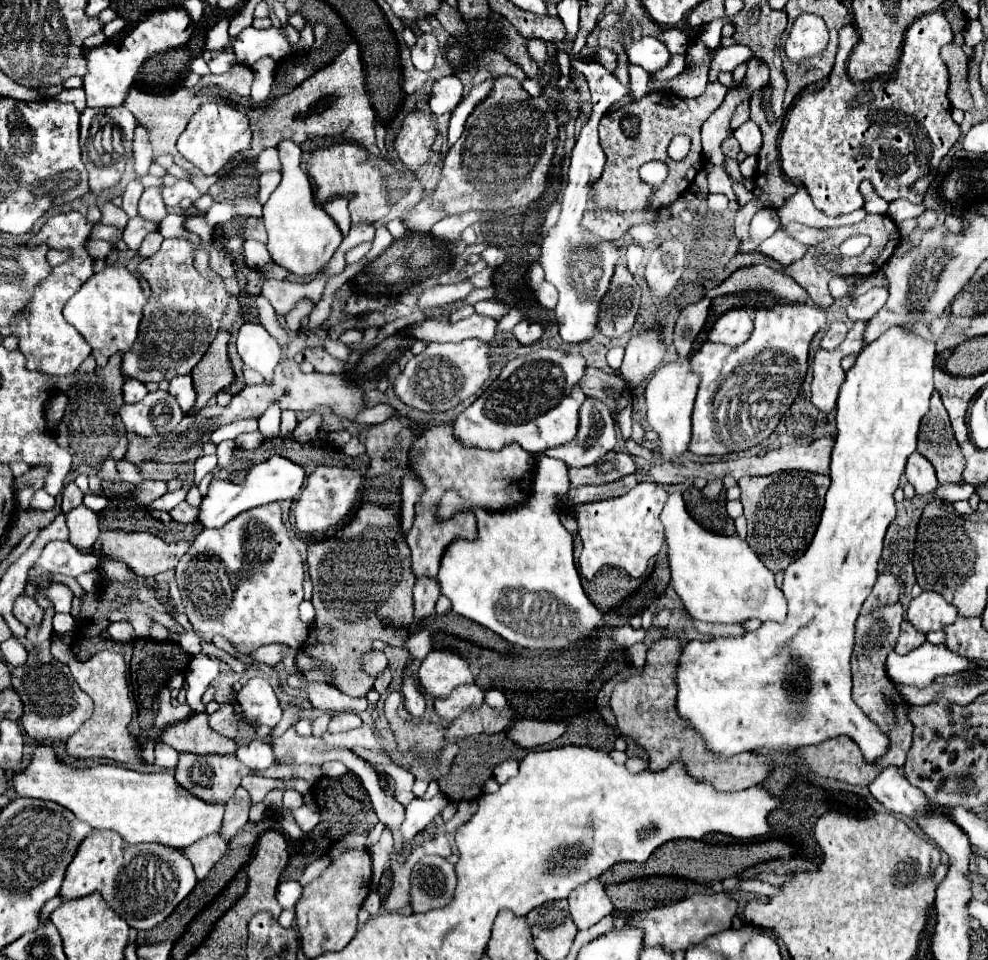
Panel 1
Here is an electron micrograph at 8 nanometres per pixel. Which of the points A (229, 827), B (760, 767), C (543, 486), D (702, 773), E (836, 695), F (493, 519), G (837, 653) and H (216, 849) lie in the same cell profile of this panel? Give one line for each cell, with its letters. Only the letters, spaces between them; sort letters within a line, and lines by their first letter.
A
B D
C F
E G
H

